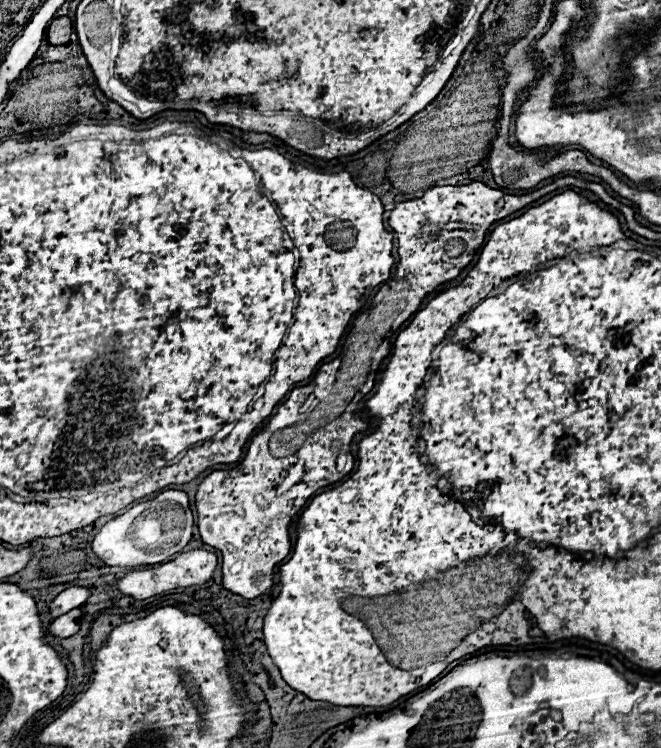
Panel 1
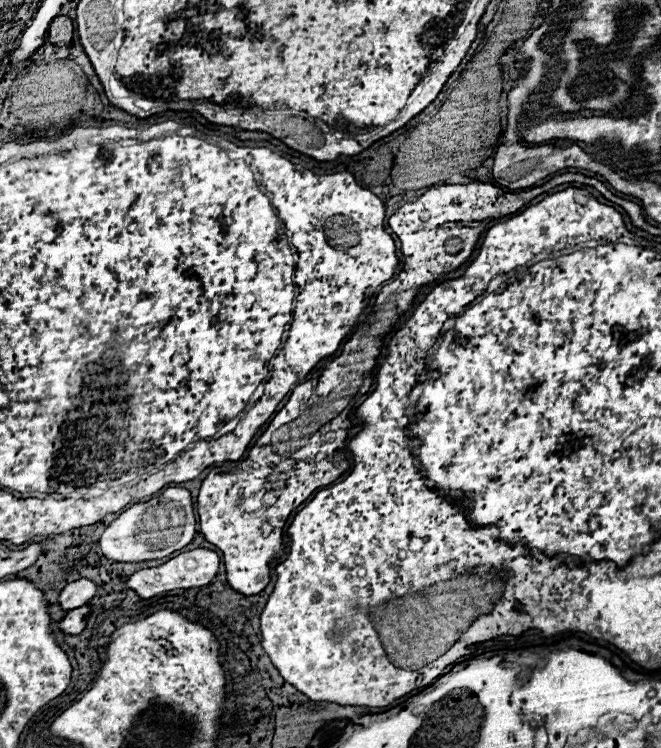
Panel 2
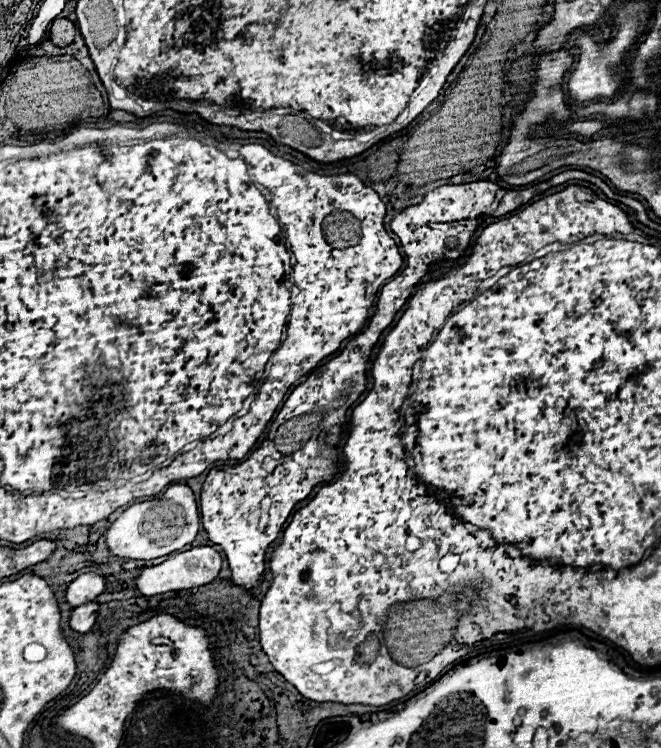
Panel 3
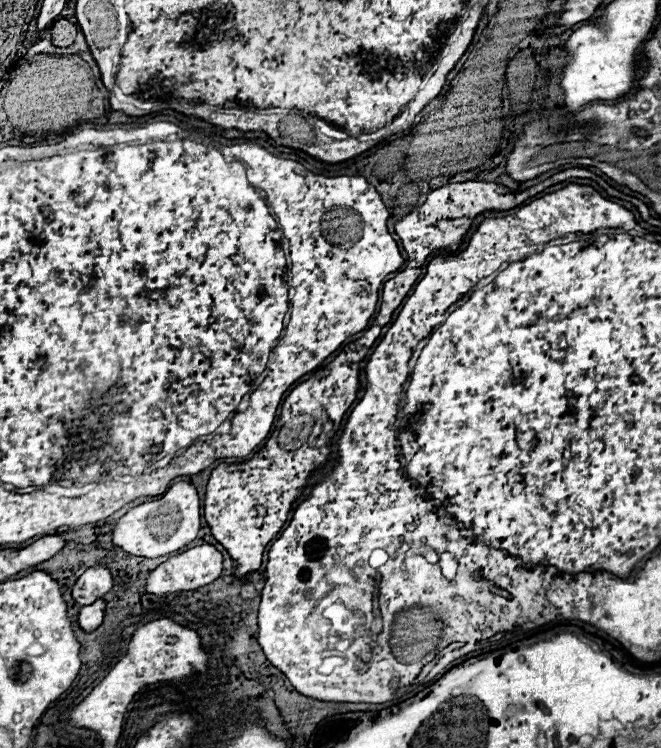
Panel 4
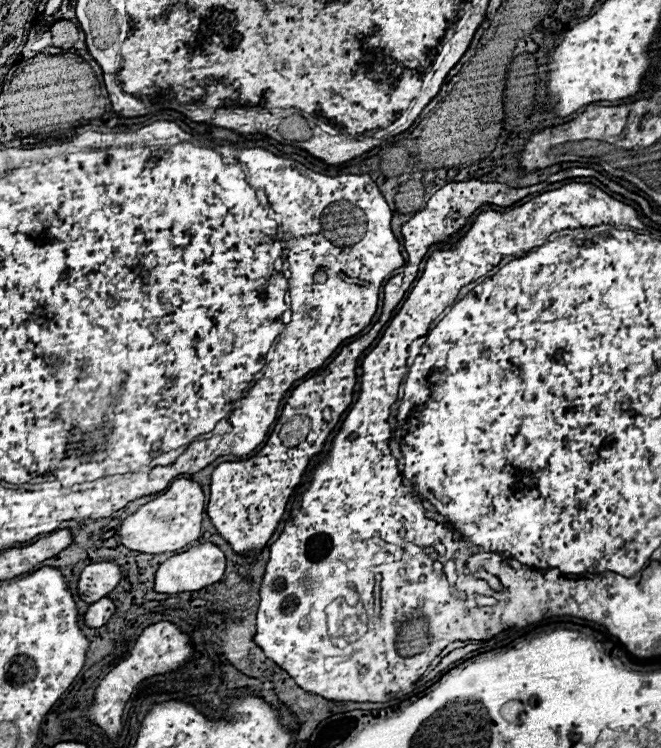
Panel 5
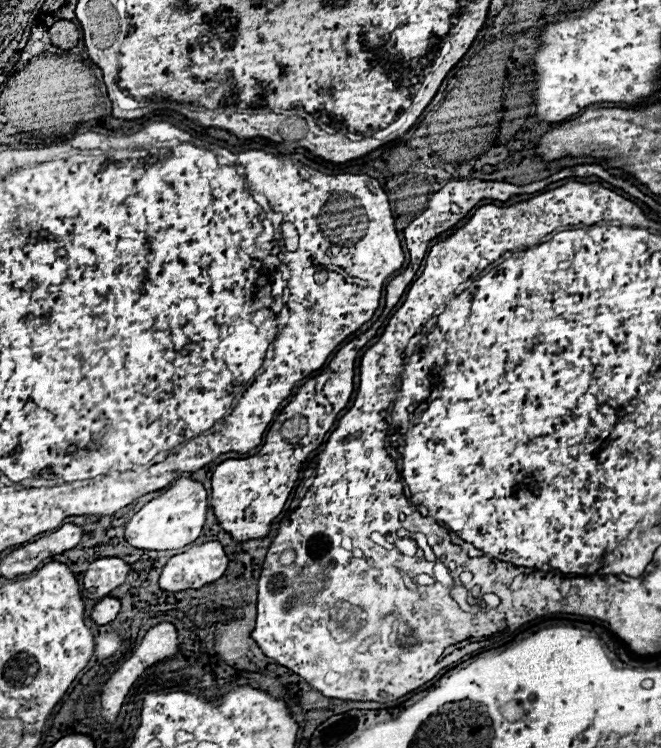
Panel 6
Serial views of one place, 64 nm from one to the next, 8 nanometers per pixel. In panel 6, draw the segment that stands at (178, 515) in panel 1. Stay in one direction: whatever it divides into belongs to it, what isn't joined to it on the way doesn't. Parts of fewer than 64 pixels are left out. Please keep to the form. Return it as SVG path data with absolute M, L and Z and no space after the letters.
M178 478L166 494L150 500L136 512L124 528L124 538L140 550L176 550L194 542L204 526L208 510L208 496L200 482L190 478Z

